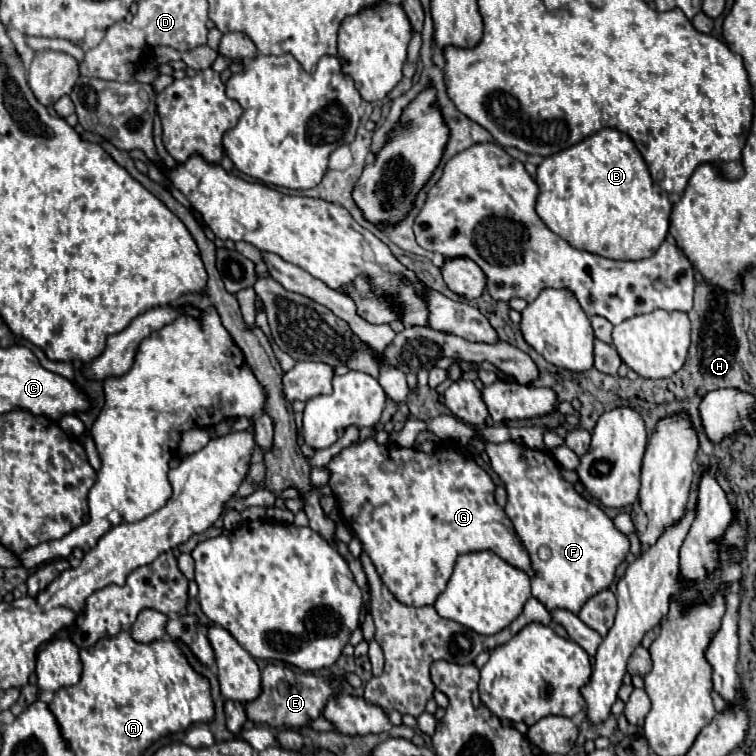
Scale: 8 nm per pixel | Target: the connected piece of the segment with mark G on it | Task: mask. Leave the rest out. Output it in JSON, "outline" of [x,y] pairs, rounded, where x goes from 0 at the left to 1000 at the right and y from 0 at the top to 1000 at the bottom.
{"outline":[[[487,579],[479,587],[466,587],[463,593],[452,595],[444,606],[439,606],[434,619],[439,624],[434,640],[455,688],[479,714],[481,730],[495,741],[505,770],[534,799],[574,799],[577,788],[585,783],[585,778],[590,778],[606,735],[616,730],[648,728],[698,762],[709,759],[698,730],[680,704],[677,690],[653,661],[653,640],[648,630],[608,595],[595,593],[593,585],[582,585],[571,601],[561,601],[550,593],[500,590],[495,579]]]}

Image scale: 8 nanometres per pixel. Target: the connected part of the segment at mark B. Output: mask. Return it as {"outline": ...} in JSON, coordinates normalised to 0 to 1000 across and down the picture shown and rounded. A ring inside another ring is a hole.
{"outline":[[[796,169],[770,188],[722,206],[712,220],[709,243],[714,249],[712,286],[759,328],[810,344],[849,344],[862,339],[884,310],[886,262],[881,254],[873,257],[839,188],[820,172]]]}

